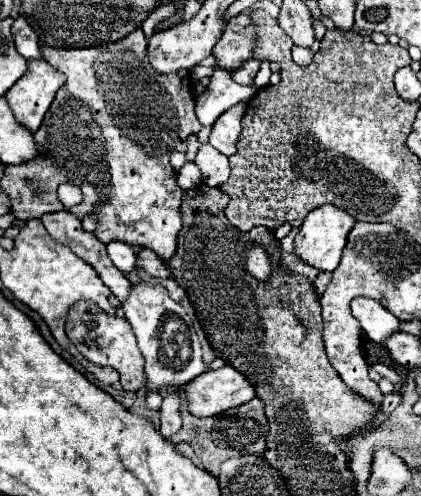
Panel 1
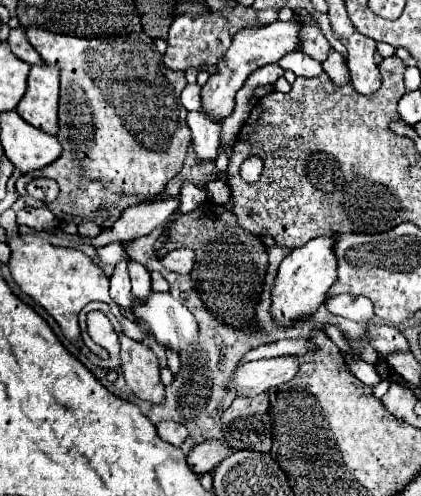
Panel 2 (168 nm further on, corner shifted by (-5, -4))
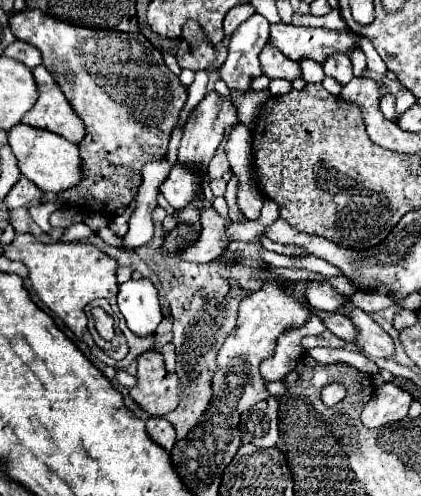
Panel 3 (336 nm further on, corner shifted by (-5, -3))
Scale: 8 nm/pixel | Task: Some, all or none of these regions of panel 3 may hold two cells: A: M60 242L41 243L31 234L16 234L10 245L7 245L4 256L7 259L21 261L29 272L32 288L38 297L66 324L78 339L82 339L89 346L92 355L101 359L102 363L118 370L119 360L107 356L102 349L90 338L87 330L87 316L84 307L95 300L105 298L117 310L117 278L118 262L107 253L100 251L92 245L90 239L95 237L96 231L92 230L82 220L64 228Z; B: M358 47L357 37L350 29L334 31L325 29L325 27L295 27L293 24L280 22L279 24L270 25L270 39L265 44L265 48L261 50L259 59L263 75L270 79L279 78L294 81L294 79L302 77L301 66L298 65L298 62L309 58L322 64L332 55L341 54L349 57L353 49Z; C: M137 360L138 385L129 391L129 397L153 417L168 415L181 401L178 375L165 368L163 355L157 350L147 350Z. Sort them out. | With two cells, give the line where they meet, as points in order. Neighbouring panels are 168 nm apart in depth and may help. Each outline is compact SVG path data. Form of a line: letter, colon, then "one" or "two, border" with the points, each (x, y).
A: two, border (60, 242), (75, 241), (89, 242)
B: two, border (268, 42), (288, 58), (297, 62)
C: one

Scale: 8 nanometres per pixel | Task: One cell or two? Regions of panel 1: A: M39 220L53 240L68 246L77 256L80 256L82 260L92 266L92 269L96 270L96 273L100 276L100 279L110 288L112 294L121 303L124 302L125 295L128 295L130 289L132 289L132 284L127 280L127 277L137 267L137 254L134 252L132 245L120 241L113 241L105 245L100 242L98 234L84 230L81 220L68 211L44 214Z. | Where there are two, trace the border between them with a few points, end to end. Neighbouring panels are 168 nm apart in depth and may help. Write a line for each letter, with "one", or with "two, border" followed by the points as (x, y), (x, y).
A: two, border (106, 245), (105, 248), (109, 259), (126, 277)

